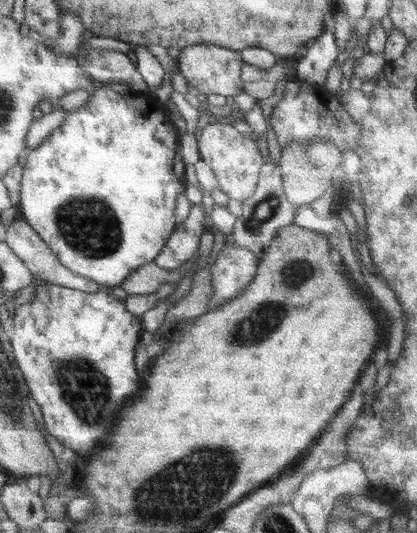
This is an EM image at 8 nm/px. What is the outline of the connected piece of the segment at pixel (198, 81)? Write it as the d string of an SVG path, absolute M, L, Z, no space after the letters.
M199 44L181 49L177 63L184 79L199 93L235 97L244 92L244 82L241 81L241 58L242 53L237 51L213 44Z

